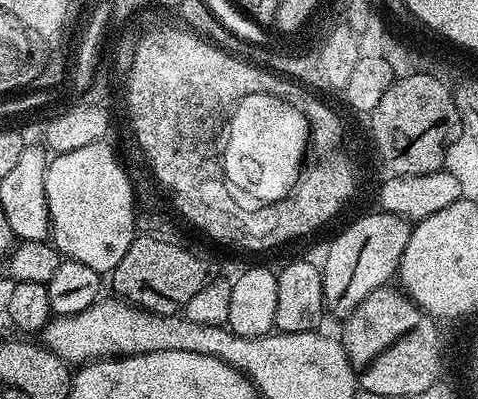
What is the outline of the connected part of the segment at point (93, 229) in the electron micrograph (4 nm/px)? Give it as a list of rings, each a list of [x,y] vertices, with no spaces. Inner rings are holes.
[[[105,141],[93,142],[84,148],[76,148],[67,154],[60,154],[49,159],[46,167],[46,195],[50,213],[50,238],[63,259],[80,260],[88,264],[97,274],[106,276],[114,271],[116,264],[124,260],[124,252],[134,243],[134,210],[136,199],[125,165],[119,155]]]

